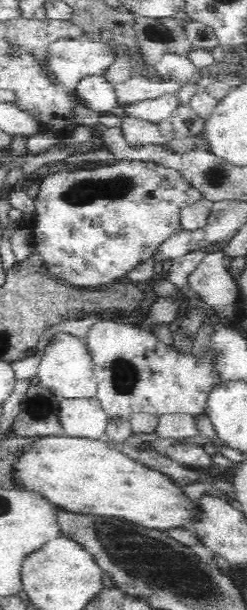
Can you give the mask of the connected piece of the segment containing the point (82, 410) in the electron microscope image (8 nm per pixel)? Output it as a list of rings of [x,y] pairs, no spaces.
[[[95,396],[62,399],[59,419],[65,435],[76,438],[105,438],[109,416]]]

